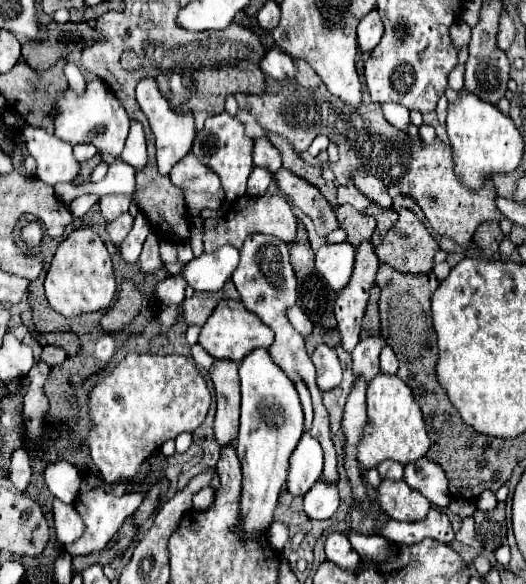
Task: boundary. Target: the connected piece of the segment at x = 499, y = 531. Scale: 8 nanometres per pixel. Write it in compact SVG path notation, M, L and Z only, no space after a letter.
M498 502L498 506L490 512L476 510L472 518L476 522L476 538L482 542L484 550L494 552L498 546L502 546L502 540L506 538L504 502Z

